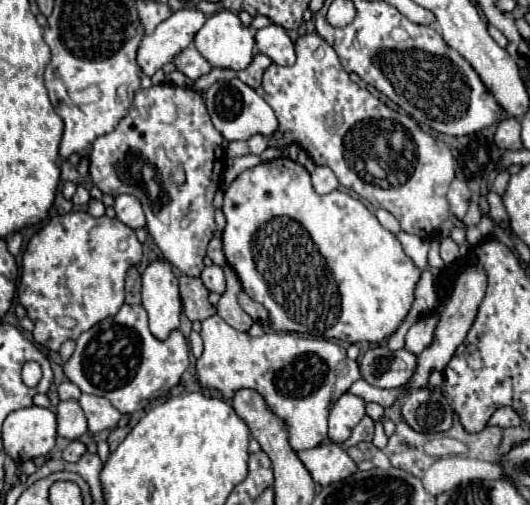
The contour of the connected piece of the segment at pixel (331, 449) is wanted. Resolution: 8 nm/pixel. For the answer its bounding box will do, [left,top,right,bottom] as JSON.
[297,443,357,487]

